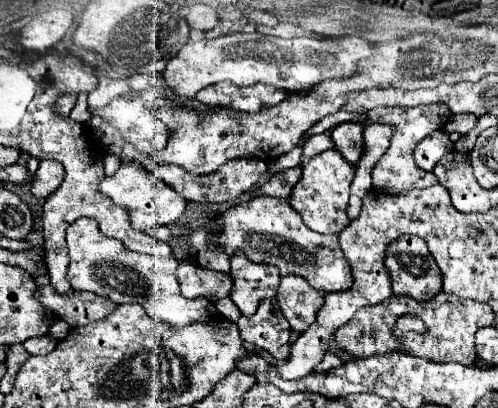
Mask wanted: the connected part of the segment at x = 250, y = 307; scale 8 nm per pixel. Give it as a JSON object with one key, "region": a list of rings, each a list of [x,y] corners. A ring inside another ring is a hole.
{"region":[[[244,256],[232,258],[232,294],[230,298],[244,316],[252,316],[264,298],[274,298],[280,282],[274,266],[254,264]]]}

